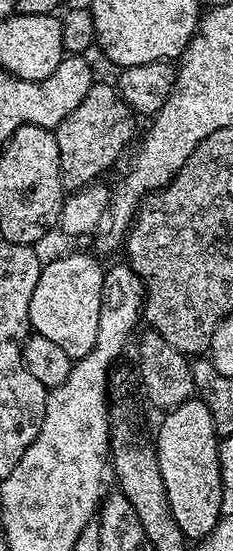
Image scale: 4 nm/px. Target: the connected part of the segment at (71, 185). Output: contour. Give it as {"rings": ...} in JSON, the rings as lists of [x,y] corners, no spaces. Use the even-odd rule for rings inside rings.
{"rings":[[[95,82],[88,89],[84,101],[60,121],[54,131],[56,145],[60,145],[60,173],[62,186],[67,192],[76,191],[87,186],[99,177],[117,161],[122,150],[130,143],[134,135],[136,116],[130,106],[122,100],[117,86],[113,82]]]}

